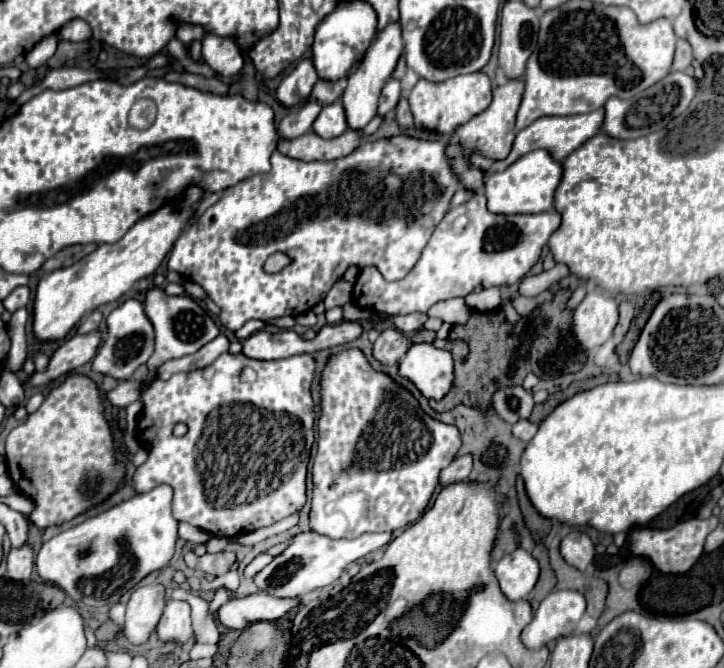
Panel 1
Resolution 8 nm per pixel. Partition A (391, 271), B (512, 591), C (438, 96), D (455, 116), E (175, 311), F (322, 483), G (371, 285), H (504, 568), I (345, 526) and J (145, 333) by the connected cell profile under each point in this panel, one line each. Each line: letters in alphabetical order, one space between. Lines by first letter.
A
B H
C D
E
F I
G
J

